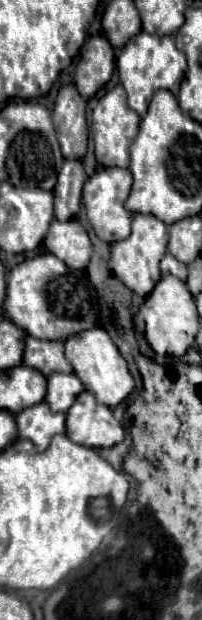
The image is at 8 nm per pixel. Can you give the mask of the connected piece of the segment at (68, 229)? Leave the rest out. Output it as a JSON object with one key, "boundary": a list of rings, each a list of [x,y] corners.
{"boundary":[[[54,220],[46,234],[44,246],[48,252],[58,256],[66,266],[74,270],[84,270],[92,256],[90,236],[78,220]]]}

